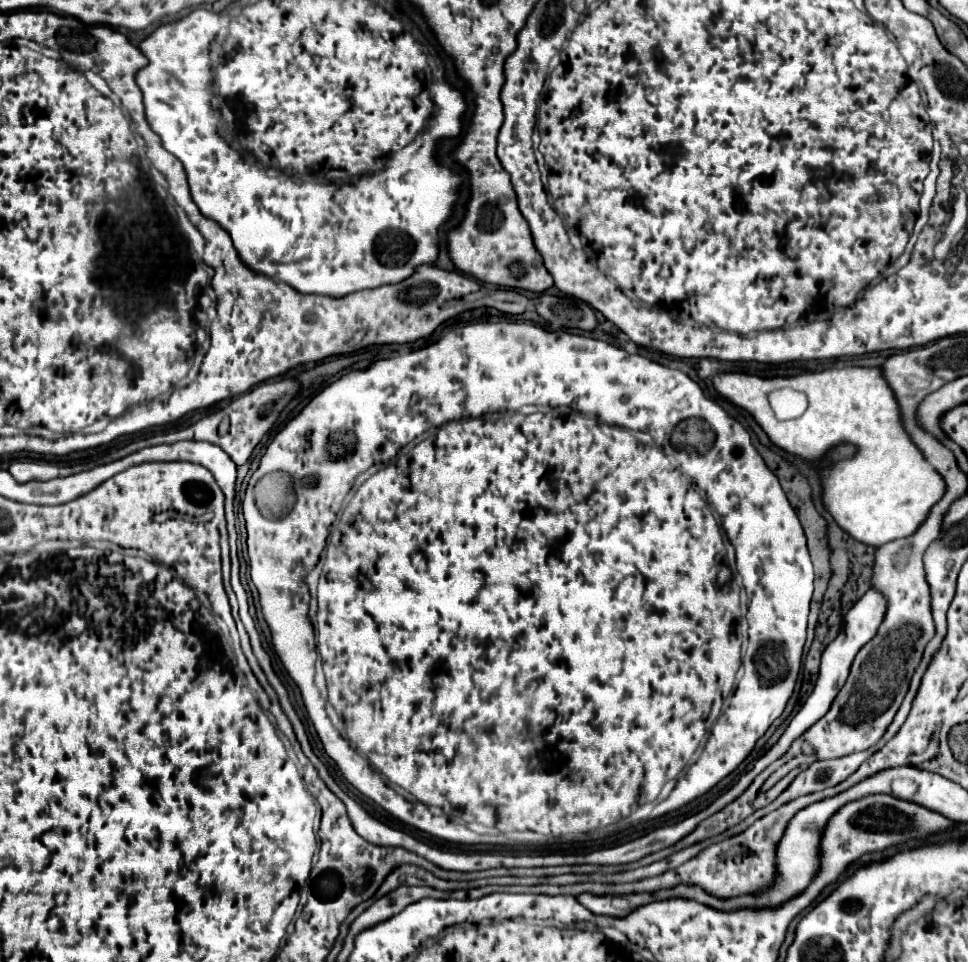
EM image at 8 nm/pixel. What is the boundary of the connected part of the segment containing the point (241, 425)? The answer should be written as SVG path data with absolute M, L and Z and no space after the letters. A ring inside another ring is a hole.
M282 378L282 380L276 380L276 382L258 384L252 390L248 390L246 394L240 394L238 398L230 400L230 404L220 414L214 414L214 416L208 414L202 420L198 420L196 424L192 424L188 428L182 428L178 432L172 432L172 434L152 436L152 438L130 442L122 450L110 452L110 456L124 456L124 452L136 452L136 450L152 446L152 444L174 444L174 442L180 442L180 440L204 440L204 442L220 446L224 452L228 452L228 456L234 460L234 464L242 466L242 464L248 462L252 450L260 444L264 434L274 426L274 422L278 420L280 412L288 406L288 402L294 400L300 394L300 388L302 388L302 382L298 378ZM224 416L228 418L228 432L226 434L218 434L218 424L220 424L220 420Z

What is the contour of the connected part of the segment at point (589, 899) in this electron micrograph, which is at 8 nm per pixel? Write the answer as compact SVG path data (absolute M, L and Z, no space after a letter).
M584 892L584 894L580 894L580 896L576 896L578 898L578 902L582 904L582 906L586 906L590 912L594 912L594 914L606 914L606 916L616 916L616 908L612 906L612 894L606 894L606 896L596 896L596 894L588 894L588 892Z

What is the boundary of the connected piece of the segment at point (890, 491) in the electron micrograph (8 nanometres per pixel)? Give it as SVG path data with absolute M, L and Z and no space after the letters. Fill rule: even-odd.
M834 368L788 378L762 378L744 372L730 372L714 378L714 390L724 400L746 410L766 432L766 436L774 446L810 464L820 466L828 456L828 452L840 444L856 446L856 454L852 458L838 460L824 468L818 468L818 476L822 482L822 506L836 520L836 524L858 542L878 548L880 544L886 544L890 540L910 536L912 532L916 532L918 524L924 522L928 510L944 494L944 482L940 480L940 474L924 460L924 456L920 456L920 450L908 440L908 434L904 432L900 422L900 408L878 368L842 368L842 370ZM786 386L804 392L808 396L808 408L800 418L778 422L768 404L768 394Z

